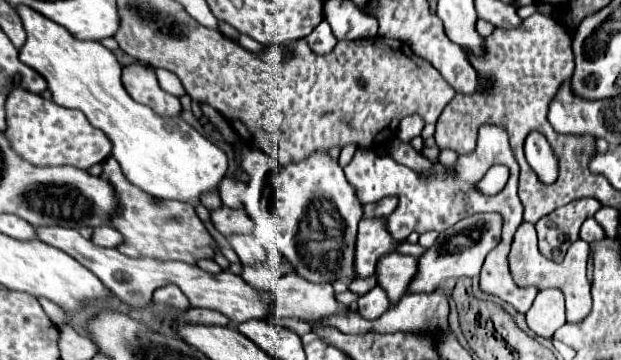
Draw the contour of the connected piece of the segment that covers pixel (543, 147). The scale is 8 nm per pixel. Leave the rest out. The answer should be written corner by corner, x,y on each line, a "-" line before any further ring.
531,132
527,138
525,138
525,158
529,162
529,166
537,172
537,176
551,184
555,182
557,178
557,158
551,150
551,146
547,144
545,136
541,132

